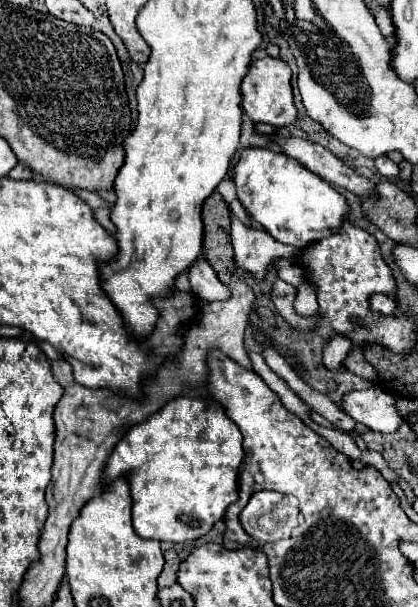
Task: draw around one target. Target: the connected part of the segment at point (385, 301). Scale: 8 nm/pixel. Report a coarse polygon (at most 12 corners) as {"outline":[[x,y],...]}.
{"outline":[[374,295],[372,311],[392,315],[396,299],[392,295]]}

